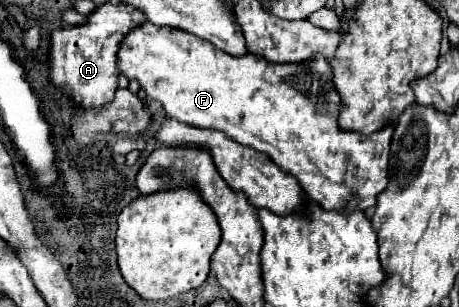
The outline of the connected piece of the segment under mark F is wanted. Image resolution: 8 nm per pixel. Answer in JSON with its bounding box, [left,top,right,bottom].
[117,21,393,211]

